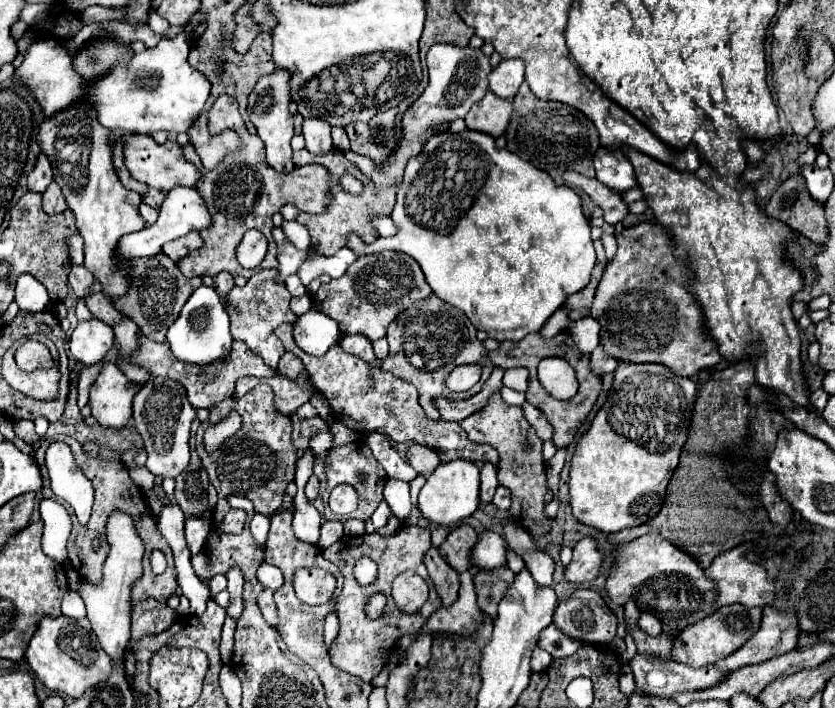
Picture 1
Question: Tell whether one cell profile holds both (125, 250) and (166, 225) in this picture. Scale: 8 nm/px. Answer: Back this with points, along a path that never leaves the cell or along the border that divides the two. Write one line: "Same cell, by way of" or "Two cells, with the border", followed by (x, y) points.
Same cell, by way of (146, 235)

